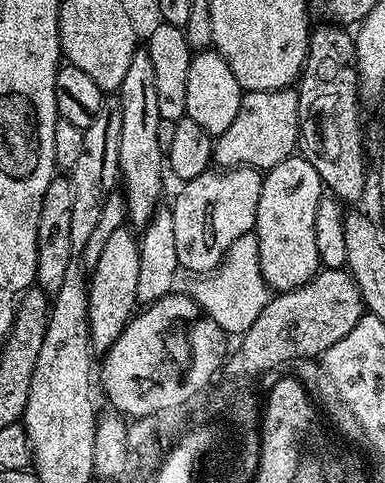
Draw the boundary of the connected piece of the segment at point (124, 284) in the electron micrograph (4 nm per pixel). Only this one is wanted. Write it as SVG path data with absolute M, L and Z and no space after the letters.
M128 227L117 228L108 239L99 256L99 262L91 270L89 286L89 347L94 353L104 354L129 325L137 304L137 283L139 282L139 240Z

